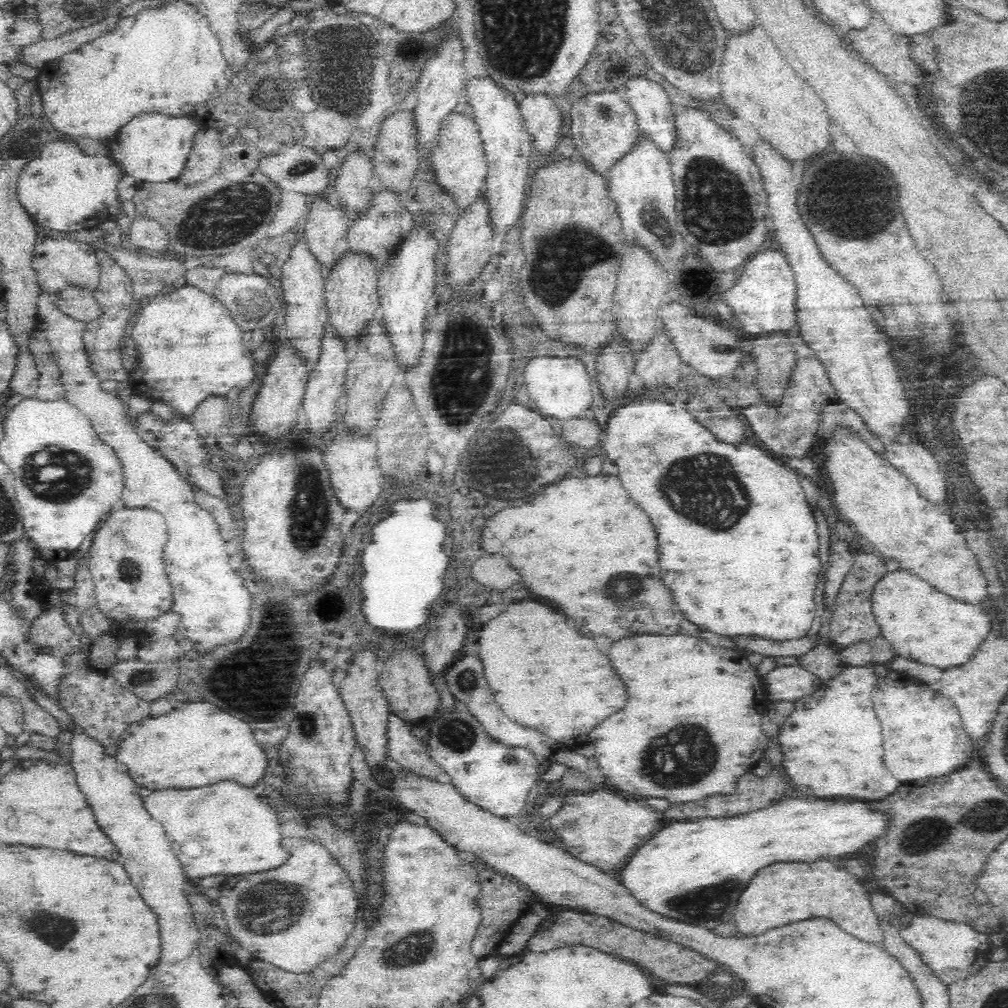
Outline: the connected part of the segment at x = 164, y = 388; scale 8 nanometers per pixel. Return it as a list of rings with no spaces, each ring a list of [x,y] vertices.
[[[186,284],[180,289],[175,288],[170,294],[158,295],[144,303],[134,322],[131,336],[140,354],[138,360],[144,362],[139,362],[128,378],[133,392],[170,406],[173,417],[186,418],[194,415],[208,396],[226,398],[232,390],[246,390],[256,378],[254,360],[244,348],[246,333],[232,322],[232,317],[224,312],[225,308],[221,304],[214,300],[214,296],[198,292],[198,288]]]

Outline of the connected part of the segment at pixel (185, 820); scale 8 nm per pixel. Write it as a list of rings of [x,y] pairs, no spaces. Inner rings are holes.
[[[220,782],[192,790],[156,790],[143,798],[150,818],[162,825],[186,878],[266,872],[286,862],[280,848],[280,822],[268,804],[236,782]],[[182,800],[188,800],[182,804]]]

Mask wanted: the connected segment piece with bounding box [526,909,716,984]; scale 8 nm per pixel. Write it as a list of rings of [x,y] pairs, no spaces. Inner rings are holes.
[[[575,909],[552,913],[546,920],[543,920],[538,930],[527,942],[526,950],[544,952],[544,950],[554,950],[554,948],[566,946],[566,944],[584,944],[598,948],[598,950],[604,950],[604,952],[618,956],[618,958],[626,958],[626,960],[630,960],[642,968],[648,968],[650,974],[654,974],[658,978],[676,976],[676,978],[664,978],[672,984],[698,982],[698,980],[703,980],[710,975],[712,970],[716,970],[713,960],[704,958],[691,948],[679,946],[671,940],[660,938],[649,932],[624,926],[608,917]]]

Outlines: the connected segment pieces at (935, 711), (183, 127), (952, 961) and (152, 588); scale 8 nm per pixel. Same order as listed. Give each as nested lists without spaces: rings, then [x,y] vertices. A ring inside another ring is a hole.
[[[888,665],[875,668],[879,683],[872,692],[872,704],[882,724],[886,768],[902,782],[950,774],[972,752],[954,703],[949,698],[938,696],[928,686],[922,688],[924,682],[917,682],[908,674],[895,671]]]
[[[163,114],[134,116],[126,126],[118,130],[118,134],[107,141],[110,156],[134,178],[137,185],[150,182],[170,182],[178,179],[184,172],[190,151],[193,149],[198,124],[191,116],[170,117]]]
[[[913,914],[900,934],[904,942],[916,951],[923,965],[948,987],[954,982],[968,980],[990,962],[990,935],[974,931],[970,924],[944,920],[930,914]]]
[[[118,504],[95,530],[87,554],[93,576],[95,608],[104,618],[112,620],[111,632],[122,642],[126,638],[138,638],[138,642],[146,644],[143,639],[148,634],[138,630],[132,622],[156,620],[174,606],[172,586],[160,558],[166,538],[166,521],[159,512],[149,508],[130,510],[122,504]]]

